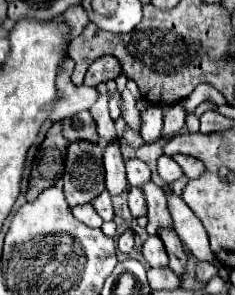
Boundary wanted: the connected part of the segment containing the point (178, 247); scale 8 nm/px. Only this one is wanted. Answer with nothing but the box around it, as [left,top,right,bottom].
[158,227,186,275]

